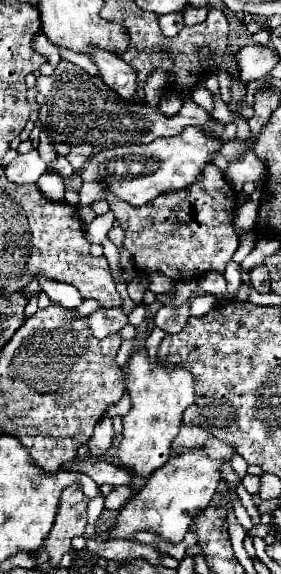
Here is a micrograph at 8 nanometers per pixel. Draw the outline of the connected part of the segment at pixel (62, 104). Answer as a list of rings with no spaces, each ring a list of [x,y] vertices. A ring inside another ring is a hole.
[[[61,60],[51,76],[37,78],[37,88],[43,96],[53,96],[53,130],[49,130],[49,134],[53,132],[53,144],[93,144],[101,148],[147,144],[155,138],[179,134],[185,126],[203,126],[205,132],[213,132],[215,136],[221,136],[223,132],[223,122],[213,120],[193,100],[185,102],[177,116],[167,118],[157,106],[139,106],[121,100],[121,96],[117,96],[117,92],[105,86],[99,78],[89,76],[69,60]]]

